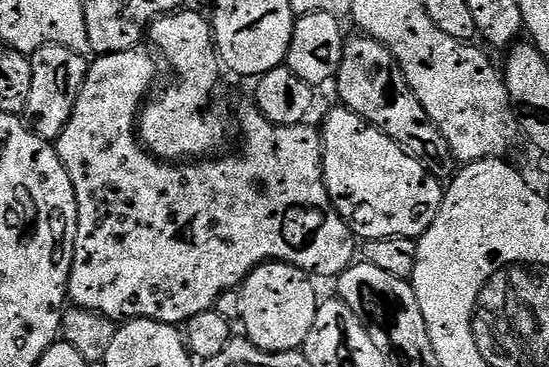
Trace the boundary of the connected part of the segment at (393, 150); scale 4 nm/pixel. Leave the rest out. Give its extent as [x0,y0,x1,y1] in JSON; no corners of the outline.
[319,105,442,241]

